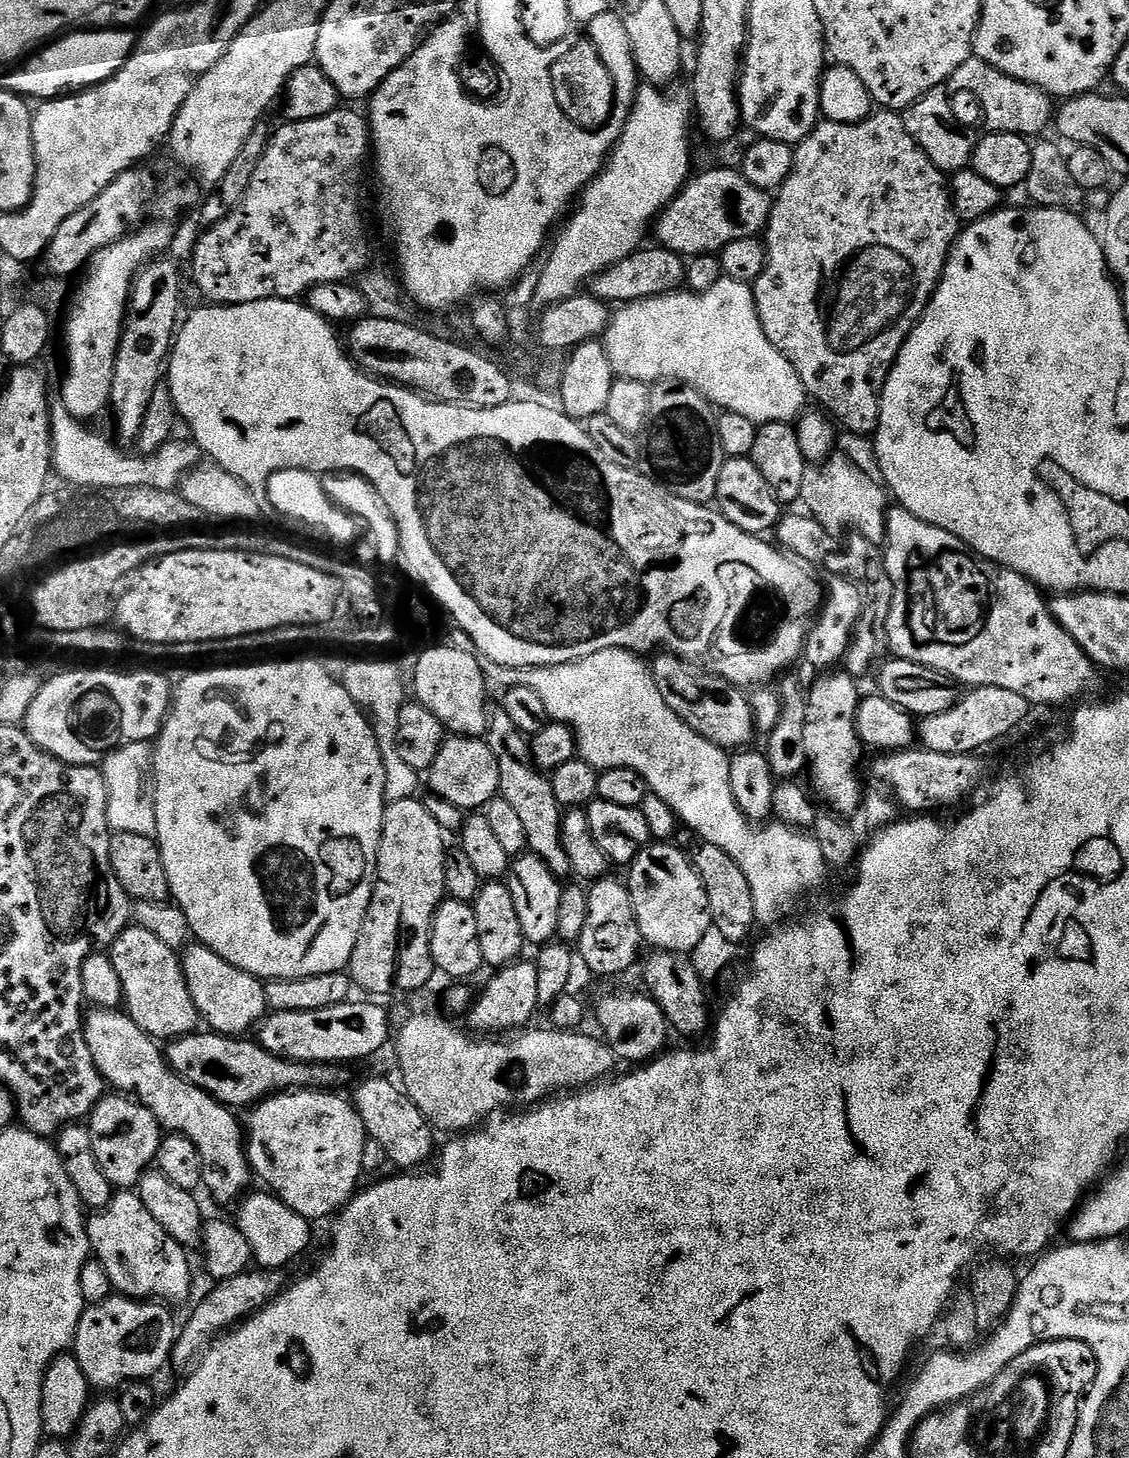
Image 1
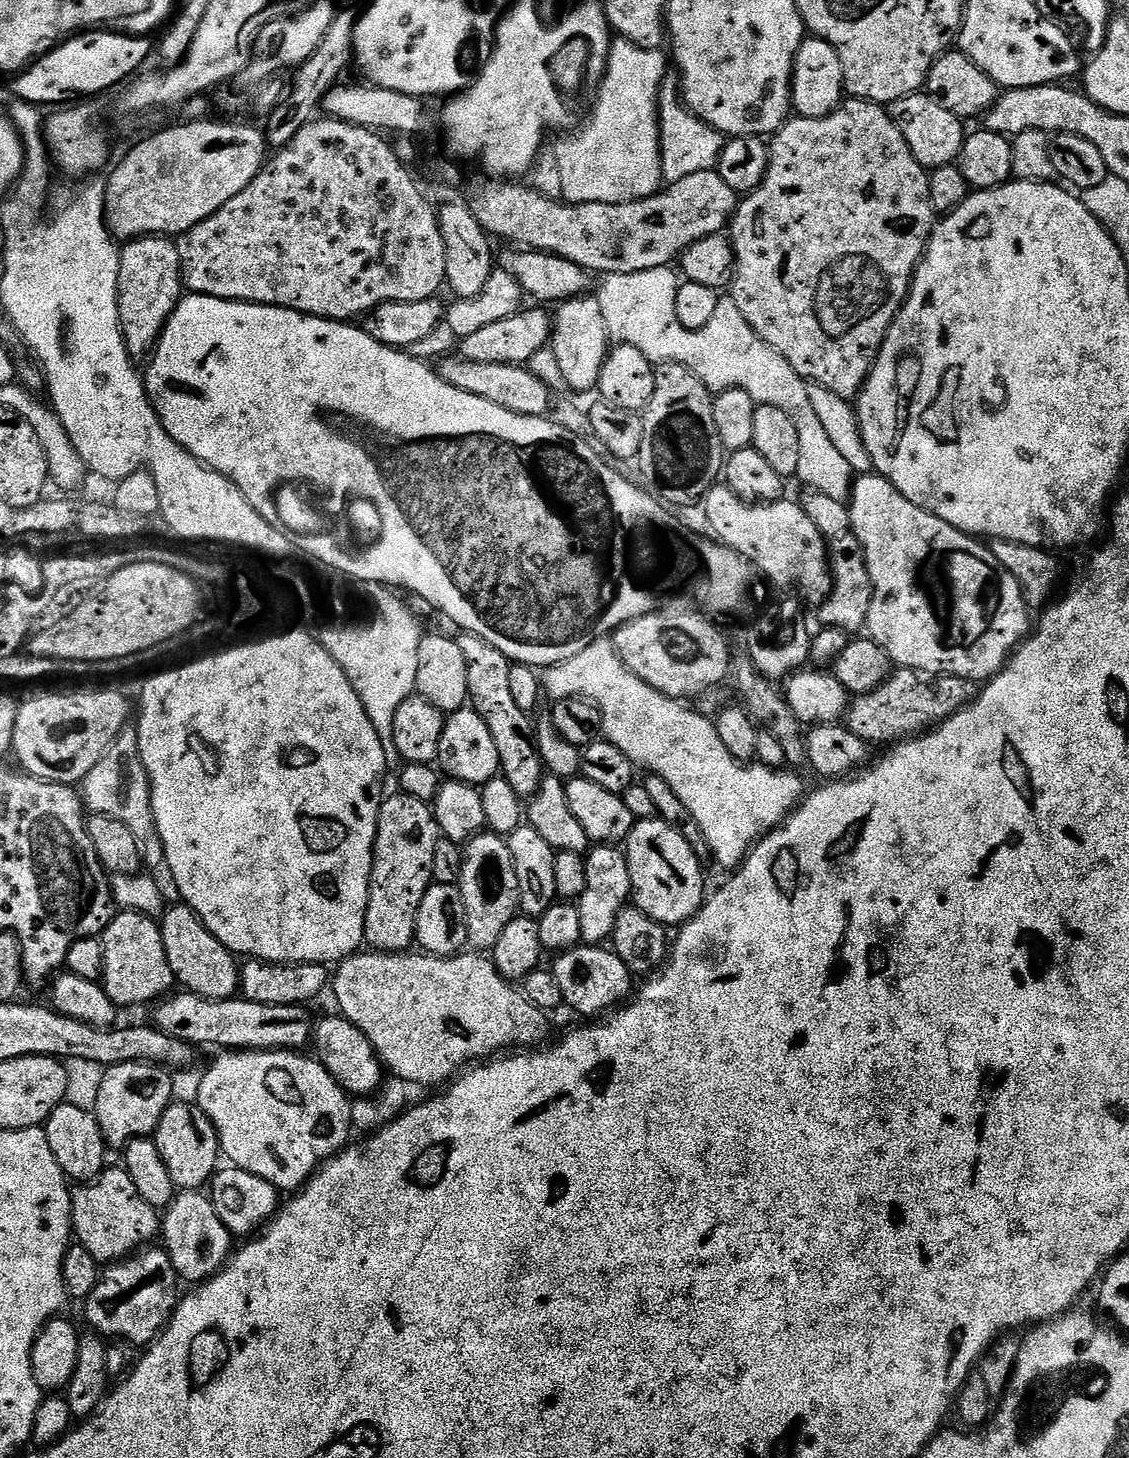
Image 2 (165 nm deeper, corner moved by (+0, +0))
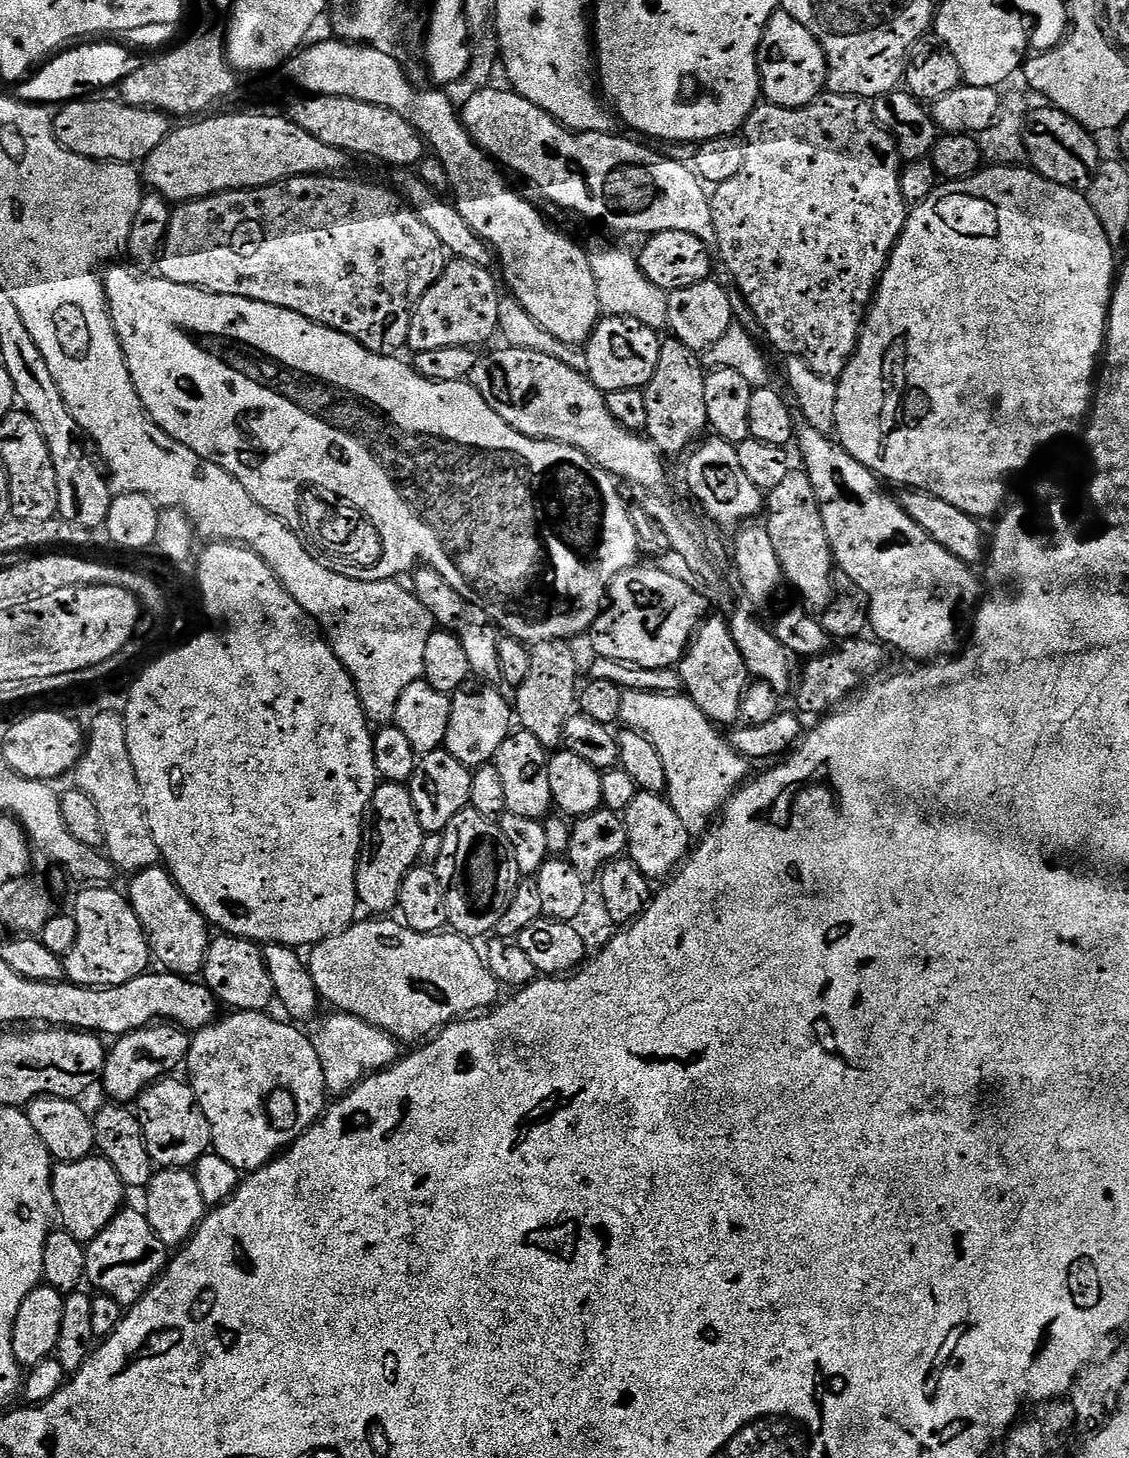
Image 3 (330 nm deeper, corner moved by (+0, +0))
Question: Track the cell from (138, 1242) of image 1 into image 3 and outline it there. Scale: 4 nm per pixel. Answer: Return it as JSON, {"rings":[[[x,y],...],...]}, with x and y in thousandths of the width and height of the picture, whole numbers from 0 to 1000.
{"rings":[[[82,791],[61,798],[50,798],[46,802],[46,818],[50,825],[52,842],[75,855],[83,849],[87,849],[87,846],[112,826],[112,823],[110,823],[112,816],[108,808],[105,808],[105,802],[101,802],[101,800],[97,800],[97,797],[94,797],[94,794],[88,791]]]}

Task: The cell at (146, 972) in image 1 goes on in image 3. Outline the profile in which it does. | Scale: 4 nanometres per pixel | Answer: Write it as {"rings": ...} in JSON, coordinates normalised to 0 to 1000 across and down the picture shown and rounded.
{"rings":[[[99,608],[75,609],[78,610],[68,616],[66,623],[70,646],[56,656],[59,671],[77,678],[97,678],[108,676],[115,671],[132,666],[136,658],[135,651],[112,614],[109,611],[102,612]]]}

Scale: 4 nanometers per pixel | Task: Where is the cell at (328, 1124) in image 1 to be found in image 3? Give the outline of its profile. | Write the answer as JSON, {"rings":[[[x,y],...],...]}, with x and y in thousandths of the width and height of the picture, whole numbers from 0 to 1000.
{"rings":[[[206,693],[202,698],[192,699],[191,702],[177,706],[170,711],[170,717],[167,721],[165,733],[167,733],[166,740],[170,744],[175,759],[179,759],[179,764],[182,764],[182,770],[186,770],[186,778],[188,778],[188,790],[197,794],[204,800],[207,800],[209,803],[216,805],[227,804],[229,801],[235,801],[240,796],[244,796],[249,790],[254,789],[263,781],[273,774],[277,774],[281,768],[287,765],[289,758],[291,757],[292,752],[287,746],[285,739],[285,728],[282,728],[282,720],[278,720],[276,711],[271,707],[265,708],[261,702],[254,699],[244,700],[237,697],[236,693],[232,694],[210,694]]]}

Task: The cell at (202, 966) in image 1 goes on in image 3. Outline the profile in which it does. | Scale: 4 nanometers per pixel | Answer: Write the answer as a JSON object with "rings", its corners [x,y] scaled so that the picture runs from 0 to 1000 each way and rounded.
{"rings":[[[144,594],[130,595],[120,599],[112,608],[113,618],[117,619],[122,632],[131,642],[131,650],[135,651],[137,660],[143,665],[156,669],[174,671],[180,667],[181,658],[184,654],[186,634],[173,621],[161,613],[154,602]]]}

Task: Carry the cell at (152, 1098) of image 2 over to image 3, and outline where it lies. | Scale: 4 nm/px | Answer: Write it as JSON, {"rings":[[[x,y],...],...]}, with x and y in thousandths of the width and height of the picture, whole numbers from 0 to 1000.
{"rings":[[[132,704],[105,711],[103,716],[95,719],[92,728],[90,746],[97,755],[120,756],[139,741],[148,739],[167,726],[170,711],[162,705],[155,704]]]}

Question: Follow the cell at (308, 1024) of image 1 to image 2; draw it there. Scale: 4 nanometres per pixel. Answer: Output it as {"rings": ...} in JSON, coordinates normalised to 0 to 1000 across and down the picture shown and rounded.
{"rings":[[[159,679],[143,685],[137,691],[138,706],[171,717],[185,716],[190,720],[269,720],[277,713],[277,700],[273,700],[268,691],[260,689],[236,690],[215,684],[183,686]]]}

